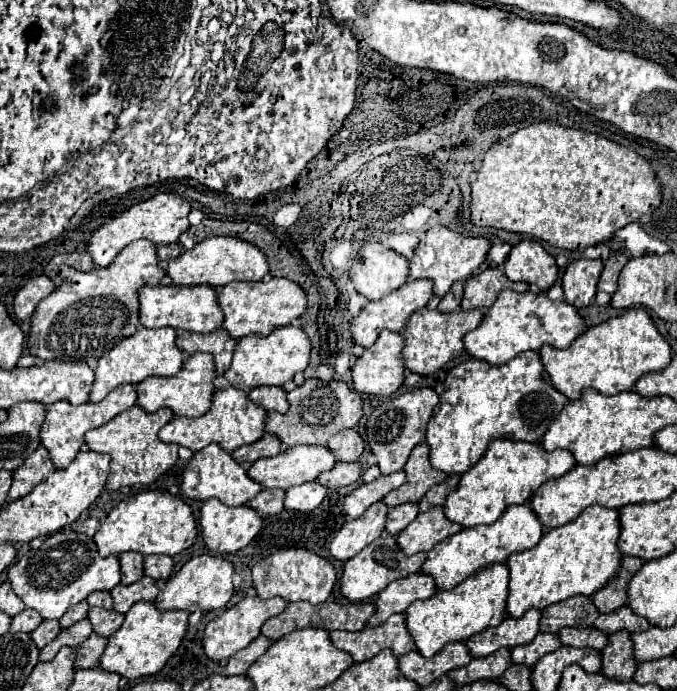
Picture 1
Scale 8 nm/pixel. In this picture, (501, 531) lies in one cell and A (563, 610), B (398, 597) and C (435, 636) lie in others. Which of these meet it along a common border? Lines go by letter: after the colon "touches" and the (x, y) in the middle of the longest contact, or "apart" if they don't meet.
A: apart
B: touches (431, 577)
C: touches (471, 575)

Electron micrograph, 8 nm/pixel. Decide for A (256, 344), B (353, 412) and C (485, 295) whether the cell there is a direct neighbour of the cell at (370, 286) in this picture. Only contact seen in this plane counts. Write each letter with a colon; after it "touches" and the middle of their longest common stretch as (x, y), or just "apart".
A: apart
B: apart
C: apart

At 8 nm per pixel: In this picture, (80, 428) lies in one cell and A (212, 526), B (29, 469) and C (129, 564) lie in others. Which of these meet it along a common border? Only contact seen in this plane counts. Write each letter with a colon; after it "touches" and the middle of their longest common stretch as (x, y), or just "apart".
A: apart
B: touches (49, 455)
C: apart

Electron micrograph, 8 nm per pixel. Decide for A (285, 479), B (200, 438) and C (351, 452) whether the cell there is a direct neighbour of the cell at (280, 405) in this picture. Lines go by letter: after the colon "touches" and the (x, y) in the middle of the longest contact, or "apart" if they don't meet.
A: apart
B: touches (255, 403)
C: apart

